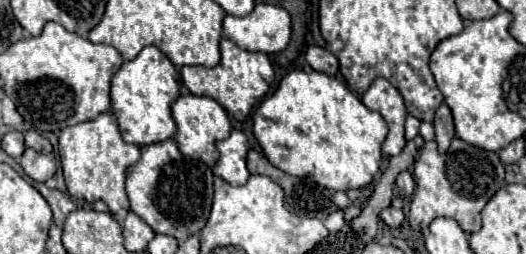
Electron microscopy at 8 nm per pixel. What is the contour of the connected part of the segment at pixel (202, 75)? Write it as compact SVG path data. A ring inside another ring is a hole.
M221 41L221 63L217 67L181 67L181 79L193 95L207 95L219 101L219 105L237 121L243 121L251 109L267 95L275 81L275 73L267 53L251 53L237 47L233 41Z

